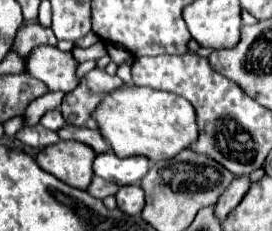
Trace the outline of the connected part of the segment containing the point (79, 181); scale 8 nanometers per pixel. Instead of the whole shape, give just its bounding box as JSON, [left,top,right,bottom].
[36,141,96,189]

